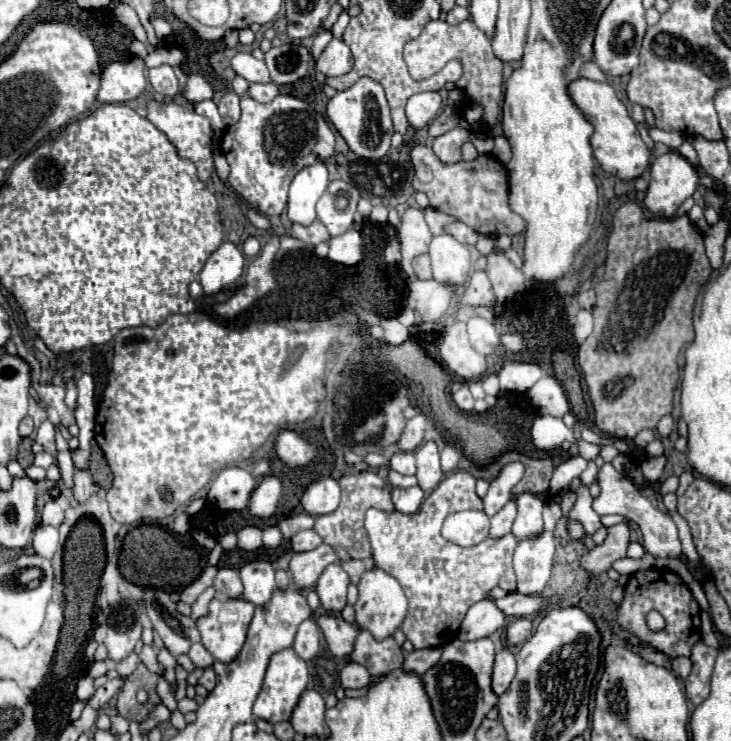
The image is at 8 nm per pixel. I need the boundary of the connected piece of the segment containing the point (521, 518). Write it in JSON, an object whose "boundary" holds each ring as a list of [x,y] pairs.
{"boundary":[[[522,492],[516,496],[516,504],[518,504],[518,516],[514,520],[512,534],[518,540],[524,540],[532,534],[538,534],[542,530],[544,502],[532,492]]]}

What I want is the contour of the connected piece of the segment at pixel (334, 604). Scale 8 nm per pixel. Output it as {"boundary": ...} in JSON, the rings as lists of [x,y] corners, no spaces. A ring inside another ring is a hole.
{"boundary":[[[330,564],[316,582],[316,592],[320,596],[320,604],[326,612],[338,614],[346,606],[346,590],[350,578],[340,564]]]}

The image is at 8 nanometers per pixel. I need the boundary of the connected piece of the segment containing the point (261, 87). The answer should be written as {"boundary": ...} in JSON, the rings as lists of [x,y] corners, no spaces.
{"boundary":[[[250,84],[248,88],[248,96],[252,96],[258,102],[270,102],[274,96],[278,94],[278,86],[276,84]]]}

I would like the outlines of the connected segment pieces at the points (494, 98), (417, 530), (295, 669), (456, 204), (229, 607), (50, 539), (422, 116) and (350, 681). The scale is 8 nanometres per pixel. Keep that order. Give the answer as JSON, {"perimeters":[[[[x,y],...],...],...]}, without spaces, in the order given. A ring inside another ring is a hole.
{"perimeters":[[[[432,20],[426,24],[426,28],[416,40],[410,40],[404,46],[404,60],[414,80],[424,80],[436,74],[452,58],[460,58],[464,68],[464,74],[456,82],[456,88],[464,90],[470,100],[480,102],[484,106],[486,124],[494,126],[500,114],[504,94],[502,94],[502,60],[496,60],[496,54],[492,52],[490,36],[484,36],[484,32],[480,32],[476,24],[472,24],[472,20],[464,20],[458,26],[450,26],[448,22],[442,20]]],[[[456,470],[450,472],[438,486],[434,492],[430,492],[420,510],[414,514],[402,514],[402,512],[392,512],[392,514],[384,514],[376,508],[370,508],[366,512],[366,532],[370,536],[372,542],[372,556],[378,568],[382,568],[384,572],[388,572],[390,576],[394,576],[400,586],[404,588],[404,594],[408,598],[408,614],[402,622],[402,630],[406,634],[406,638],[414,644],[414,648],[438,648],[442,644],[446,644],[448,640],[454,640],[460,622],[464,620],[468,608],[472,604],[476,604],[478,600],[486,598],[486,594],[492,588],[502,588],[508,592],[516,592],[516,576],[514,576],[514,568],[512,568],[512,554],[516,544],[490,544],[490,548],[460,548],[458,544],[448,542],[446,538],[442,538],[440,528],[442,522],[448,514],[452,512],[460,512],[460,510],[482,510],[482,498],[476,494],[476,478],[466,472],[466,470]]],[[[284,648],[280,652],[276,652],[270,658],[262,690],[260,690],[260,694],[258,694],[256,702],[254,702],[254,716],[262,718],[262,720],[268,720],[270,724],[290,720],[290,714],[292,714],[300,694],[306,690],[306,684],[308,684],[306,662],[300,660],[300,656],[296,656],[296,652],[292,648]]],[[[416,144],[410,150],[410,160],[414,166],[412,186],[428,196],[432,208],[456,216],[460,222],[488,238],[498,238],[500,234],[516,236],[526,228],[524,220],[508,208],[508,172],[504,164],[492,156],[480,154],[470,162],[460,160],[456,164],[444,164],[430,146]]],[[[214,598],[208,614],[198,618],[196,626],[202,634],[202,644],[216,660],[232,662],[238,656],[246,640],[254,608],[256,606],[248,604],[244,598]]],[[[40,524],[34,532],[34,542],[32,542],[36,554],[40,556],[46,556],[46,558],[52,558],[52,554],[56,552],[58,548],[58,530],[54,526],[46,526],[46,524]]],[[[420,92],[414,94],[406,104],[408,122],[414,128],[424,128],[430,120],[434,120],[442,110],[442,96],[438,92]]],[[[348,662],[340,672],[342,688],[364,688],[370,682],[370,672],[354,662]]]]}

